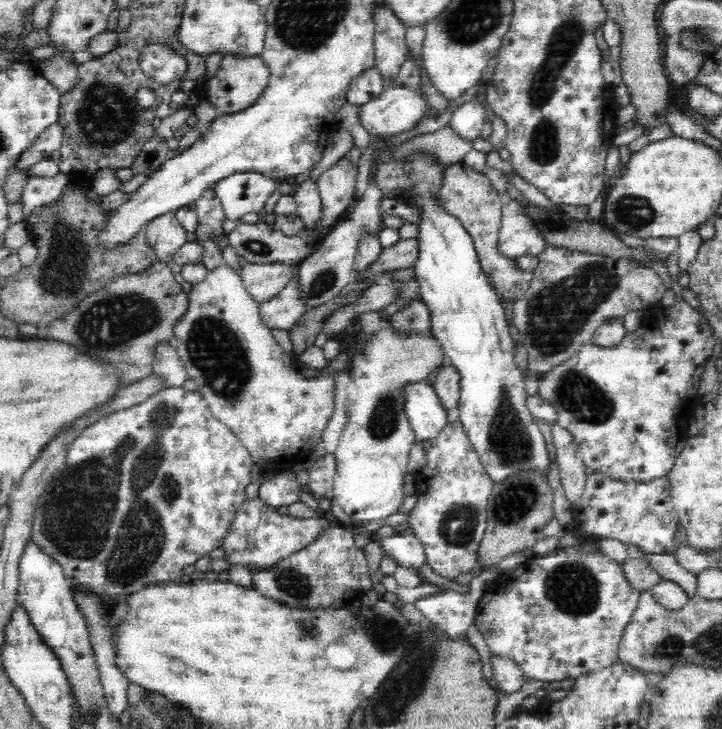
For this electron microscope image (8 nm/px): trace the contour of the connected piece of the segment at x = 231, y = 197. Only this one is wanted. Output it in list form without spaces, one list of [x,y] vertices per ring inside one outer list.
[[[237,172],[225,176],[214,184],[212,190],[215,197],[222,203],[227,218],[237,221],[247,212],[259,212],[264,207],[266,200],[278,186],[276,179],[268,178],[257,172]]]

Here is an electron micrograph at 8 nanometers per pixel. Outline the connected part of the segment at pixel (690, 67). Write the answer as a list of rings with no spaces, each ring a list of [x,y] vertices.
[[[669,35],[663,41],[663,67],[668,82],[674,86],[680,86],[692,80],[702,64],[702,55],[690,53],[680,47],[676,47],[675,35]]]

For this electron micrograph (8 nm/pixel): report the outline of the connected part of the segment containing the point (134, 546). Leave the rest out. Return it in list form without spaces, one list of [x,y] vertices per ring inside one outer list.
[[[183,387],[162,388],[152,392],[140,403],[113,412],[88,425],[68,450],[64,465],[52,475],[44,492],[40,495],[31,528],[31,539],[39,544],[48,556],[55,558],[64,569],[64,574],[72,583],[74,592],[85,600],[104,600],[104,596],[128,596],[146,588],[154,582],[174,580],[182,577],[181,570],[186,564],[194,564],[200,557],[220,546],[224,532],[236,510],[245,499],[245,488],[250,484],[251,459],[236,436],[219,423],[210,412],[205,398],[200,392],[187,392]]]

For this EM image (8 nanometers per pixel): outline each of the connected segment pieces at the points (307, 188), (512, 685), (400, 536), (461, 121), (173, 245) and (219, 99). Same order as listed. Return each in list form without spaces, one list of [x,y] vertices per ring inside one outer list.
[[[310,178],[294,185],[291,193],[296,202],[296,214],[302,219],[305,226],[314,224],[320,218],[321,200],[319,195],[319,186],[316,180]]]
[[[491,652],[490,668],[493,674],[492,680],[508,694],[518,692],[526,680],[523,670],[507,654]]]
[[[409,531],[393,534],[385,539],[377,539],[384,555],[391,556],[398,565],[413,568],[428,568],[423,544]]]
[[[469,100],[456,109],[448,125],[450,125],[450,130],[462,141],[468,141],[472,145],[472,141],[476,140],[478,136],[480,137],[485,122],[483,105]]]
[[[164,212],[156,216],[143,229],[148,244],[164,263],[186,242],[186,231],[175,212]]]
[[[225,56],[216,72],[212,72],[210,76],[206,75],[206,80],[196,83],[194,89],[196,94],[200,94],[199,102],[205,100],[214,106],[216,116],[238,114],[252,106],[264,92],[269,76],[268,67],[262,63],[260,57]]]

